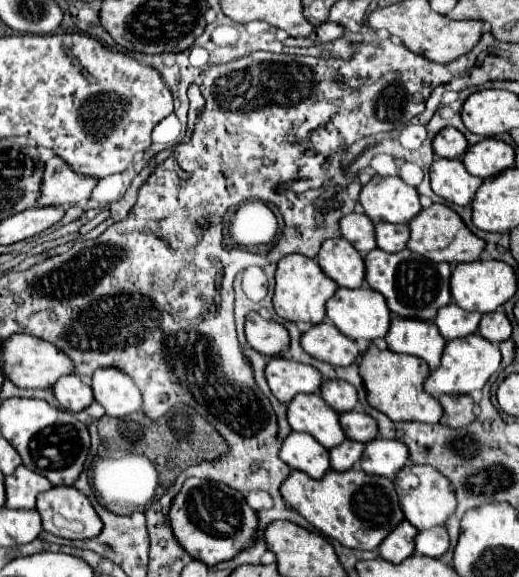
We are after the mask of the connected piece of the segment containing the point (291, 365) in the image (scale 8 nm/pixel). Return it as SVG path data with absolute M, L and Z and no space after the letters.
M273 358L265 368L265 376L273 396L281 404L289 404L297 394L319 392L323 384L323 376L317 368L285 358Z

